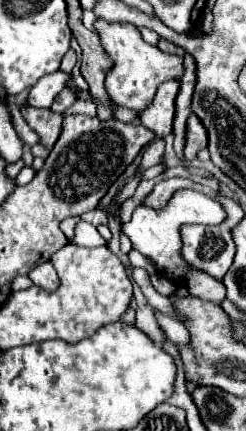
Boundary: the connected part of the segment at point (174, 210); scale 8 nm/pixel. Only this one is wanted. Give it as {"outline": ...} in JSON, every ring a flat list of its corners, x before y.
{"outline":[[181,189,159,211,143,205,138,206,133,212,127,236,134,249,155,263,155,269,159,275,163,275,175,283,183,283,189,279,189,275,191,275,191,271,195,271,195,267,189,267,189,263,185,263,185,259,181,259,181,227,189,225,189,223,215,225,223,219,225,219,225,211,221,209,221,205,217,201,213,201,211,197,207,197,203,193,197,193,191,189]]}

